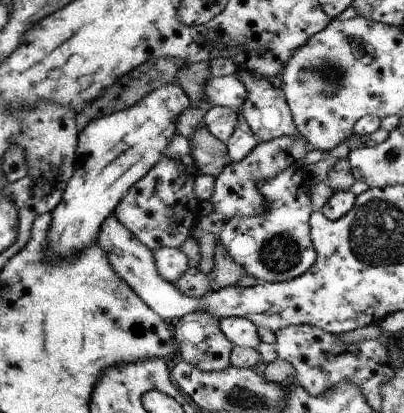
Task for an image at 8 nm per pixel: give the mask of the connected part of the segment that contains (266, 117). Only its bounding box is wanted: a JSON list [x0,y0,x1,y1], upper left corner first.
[235,69,301,142]

